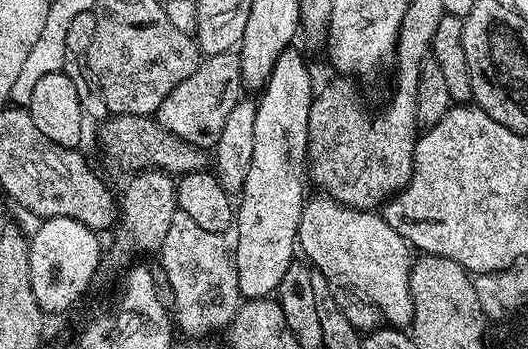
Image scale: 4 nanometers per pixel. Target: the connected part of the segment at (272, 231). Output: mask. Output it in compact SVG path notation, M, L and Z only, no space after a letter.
M295 47L282 51L273 63L268 82L259 93L255 125L253 126L252 161L248 166L248 175L238 194L235 211L234 231L236 242L232 248L234 265L237 270L237 286L243 299L265 299L277 291L280 279L293 261L297 249L297 236L300 214L306 201L304 182L306 183L306 154L308 110L314 97L312 78L303 56Z

